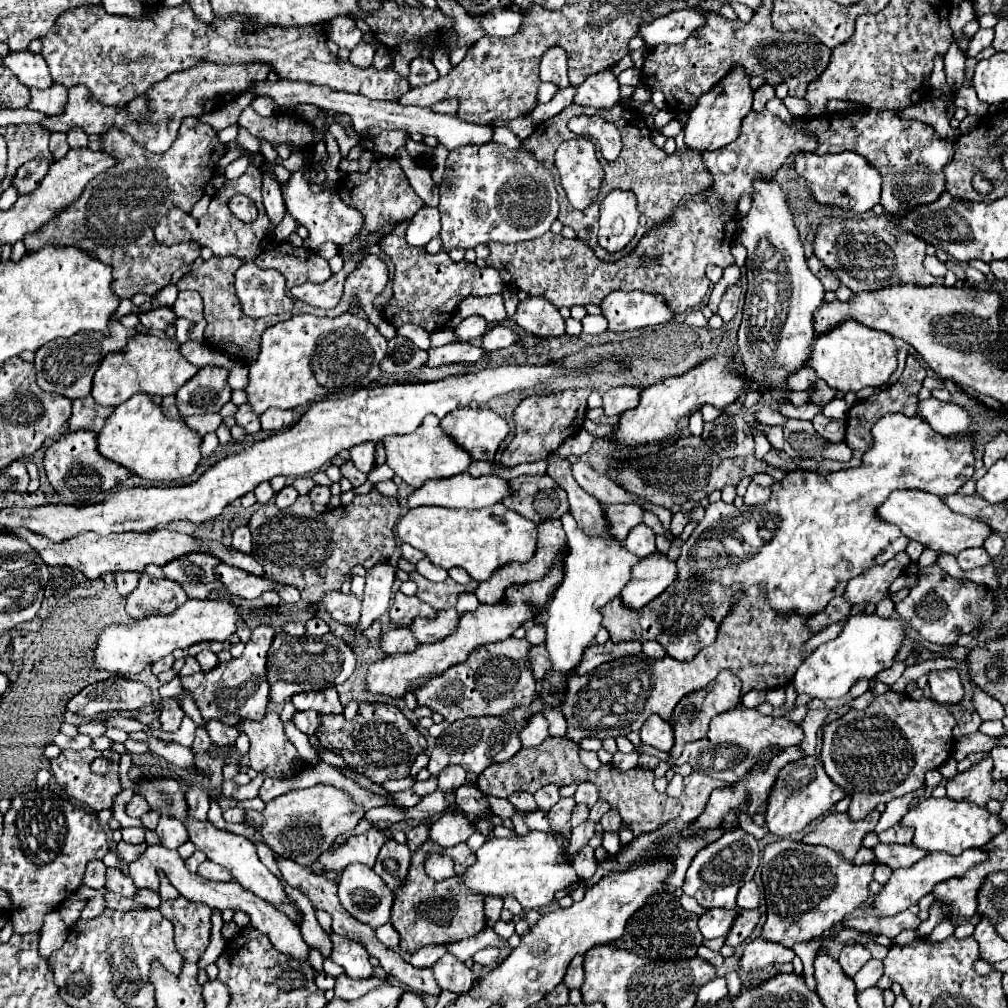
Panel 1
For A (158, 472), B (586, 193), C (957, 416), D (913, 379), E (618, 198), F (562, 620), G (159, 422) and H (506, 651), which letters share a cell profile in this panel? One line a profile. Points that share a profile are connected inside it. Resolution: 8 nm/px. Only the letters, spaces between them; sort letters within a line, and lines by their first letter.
A G
B
C
D
E
F
H

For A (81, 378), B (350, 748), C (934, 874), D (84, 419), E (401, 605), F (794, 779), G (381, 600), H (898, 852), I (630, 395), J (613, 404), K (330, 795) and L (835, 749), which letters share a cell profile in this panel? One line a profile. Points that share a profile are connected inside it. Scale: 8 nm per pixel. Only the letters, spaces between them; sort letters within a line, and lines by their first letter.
A
B
C
D
E
F
G
H
I J
K
L

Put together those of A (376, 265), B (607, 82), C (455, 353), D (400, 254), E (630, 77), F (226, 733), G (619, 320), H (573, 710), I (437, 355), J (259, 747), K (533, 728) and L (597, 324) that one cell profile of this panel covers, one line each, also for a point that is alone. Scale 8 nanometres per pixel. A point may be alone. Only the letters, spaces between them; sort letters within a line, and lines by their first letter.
A
B
C I
D
E
F
G
H
J
K
L

